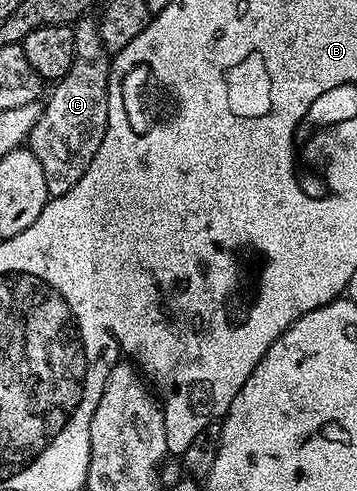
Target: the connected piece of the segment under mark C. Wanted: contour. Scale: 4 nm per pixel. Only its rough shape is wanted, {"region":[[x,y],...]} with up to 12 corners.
{"region":[[76,21],[71,70],[27,147],[50,197],[83,178],[107,130],[111,53]]}

